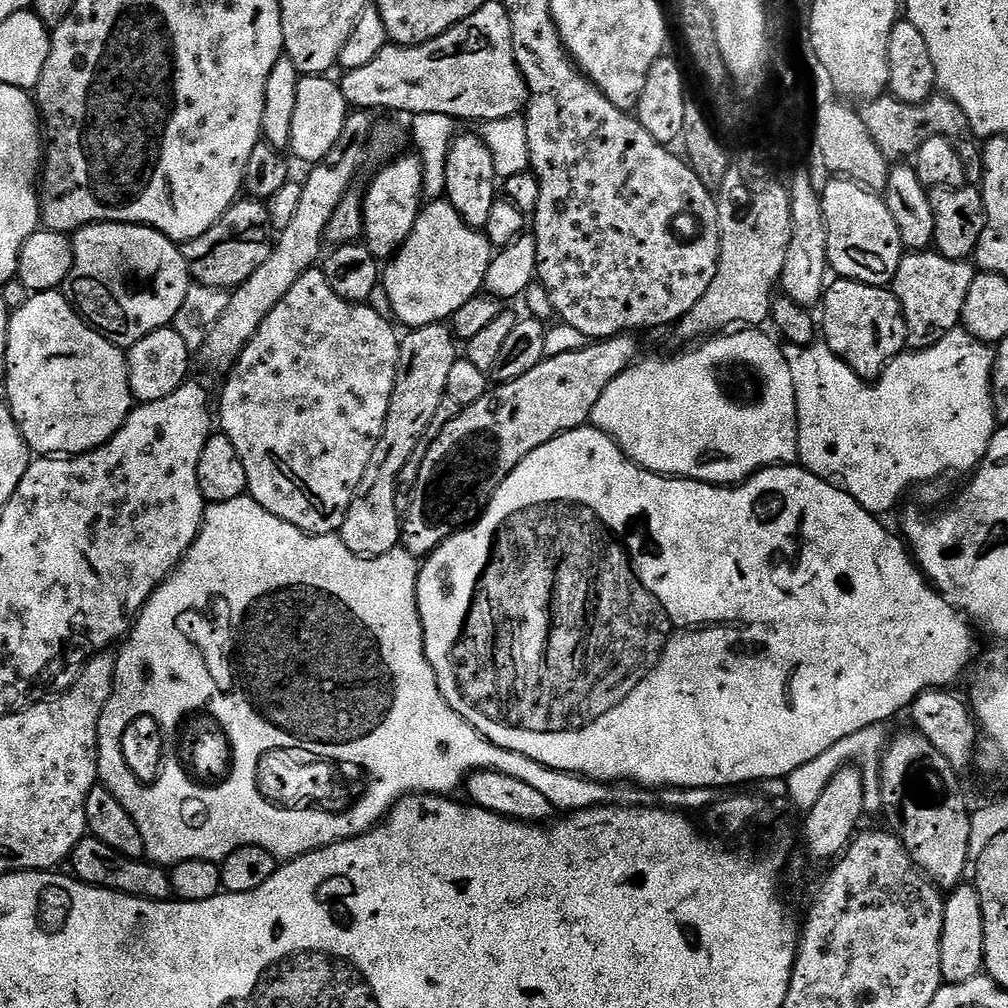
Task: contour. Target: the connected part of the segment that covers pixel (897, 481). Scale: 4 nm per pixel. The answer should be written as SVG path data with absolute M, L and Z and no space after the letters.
M957 326L946 338L939 340L934 346L919 350L905 350L888 364L888 368L875 381L869 382L854 374L850 366L834 350L830 350L827 344L817 342L798 346L785 343L783 345L786 366L790 366L790 375L794 377L794 398L796 399L796 413L798 414L798 460L807 470L813 472L818 478L830 482L834 487L841 488L850 498L854 498L861 506L873 514L888 512L900 500L903 492L911 490L915 484L927 486L939 481L939 476L947 472L968 472L979 468L984 456L988 453L988 447L992 436L996 433L998 421L996 419L996 402L992 399L992 372L996 369L996 354L993 345L983 344L978 338L974 338L962 326Z

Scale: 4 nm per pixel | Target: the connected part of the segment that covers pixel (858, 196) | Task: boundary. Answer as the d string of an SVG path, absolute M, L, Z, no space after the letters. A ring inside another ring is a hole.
M832 178L829 181L828 185L823 185L820 205L828 227L831 271L845 280L857 280L879 288L891 285L906 249L887 200L883 195L863 188L855 180Z

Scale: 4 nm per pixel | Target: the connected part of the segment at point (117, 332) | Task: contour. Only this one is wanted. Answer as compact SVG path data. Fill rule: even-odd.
M87 224L72 236L74 266L67 291L77 312L117 348L127 350L146 334L169 327L190 287L183 251L143 224Z

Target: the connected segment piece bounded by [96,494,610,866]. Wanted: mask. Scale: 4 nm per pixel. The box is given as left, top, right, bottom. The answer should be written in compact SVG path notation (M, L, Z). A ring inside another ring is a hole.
M245 494L234 498L230 502L218 502L217 504L208 504L204 510L204 521L200 527L198 538L193 542L187 556L180 561L172 575L167 580L163 580L158 585L155 592L152 593L144 607L140 609L140 615L136 617L135 624L132 625L132 631L128 633L126 639L119 645L120 652L116 656L116 681L112 687L110 694L110 702L106 702L106 706L100 715L98 722L98 746L96 747L96 774L99 783L106 790L110 790L110 794L114 794L114 798L118 798L118 802L122 802L122 806L126 806L126 810L130 814L130 818L134 818L134 826L138 826L138 834L142 834L142 842L144 843L145 857L151 863L161 866L171 866L173 864L181 864L182 862L190 862L191 860L215 860L223 862L230 854L234 854L234 850L238 850L242 846L258 846L262 850L266 850L278 862L287 862L310 854L319 848L325 848L331 844L337 844L343 840L348 840L351 836L361 836L372 831L377 824L381 823L391 812L392 808L398 801L403 800L409 794L452 794L456 787L463 785L467 777L474 772L481 770L491 770L501 772L502 774L510 774L510 778L522 778L522 782L527 782L530 786L534 786L534 790L542 790L542 794L546 794L546 798L550 798L553 809L560 810L565 808L565 813L580 812L583 808L599 808L607 805L609 785L601 784L598 780L590 780L586 776L577 776L575 772L559 772L553 768L544 768L538 762L534 762L530 758L526 758L517 752L511 752L505 748L499 748L494 742L490 742L486 737L480 735L480 732L470 722L463 720L459 714L453 710L446 698L440 692L438 686L438 678L434 674L434 670L430 666L430 662L424 653L424 627L420 621L420 608L416 605L416 578L418 575L418 560L412 556L402 546L397 546L394 550L390 550L381 556L366 557L356 556L340 541L339 535L331 536L309 536L307 532L298 530L298 526L290 526L290 522L286 522L282 518L278 518L274 514L270 514L270 510L266 510L263 506L253 500L251 496ZM145 712L154 712L159 714L165 727L169 727L172 732L171 742L173 743L173 751L168 756L167 768L164 768L163 779L159 781L158 786L153 791L142 790L135 780L128 777L128 768L124 768L124 760L120 760L120 731L124 728L124 724L133 717L141 717Z

